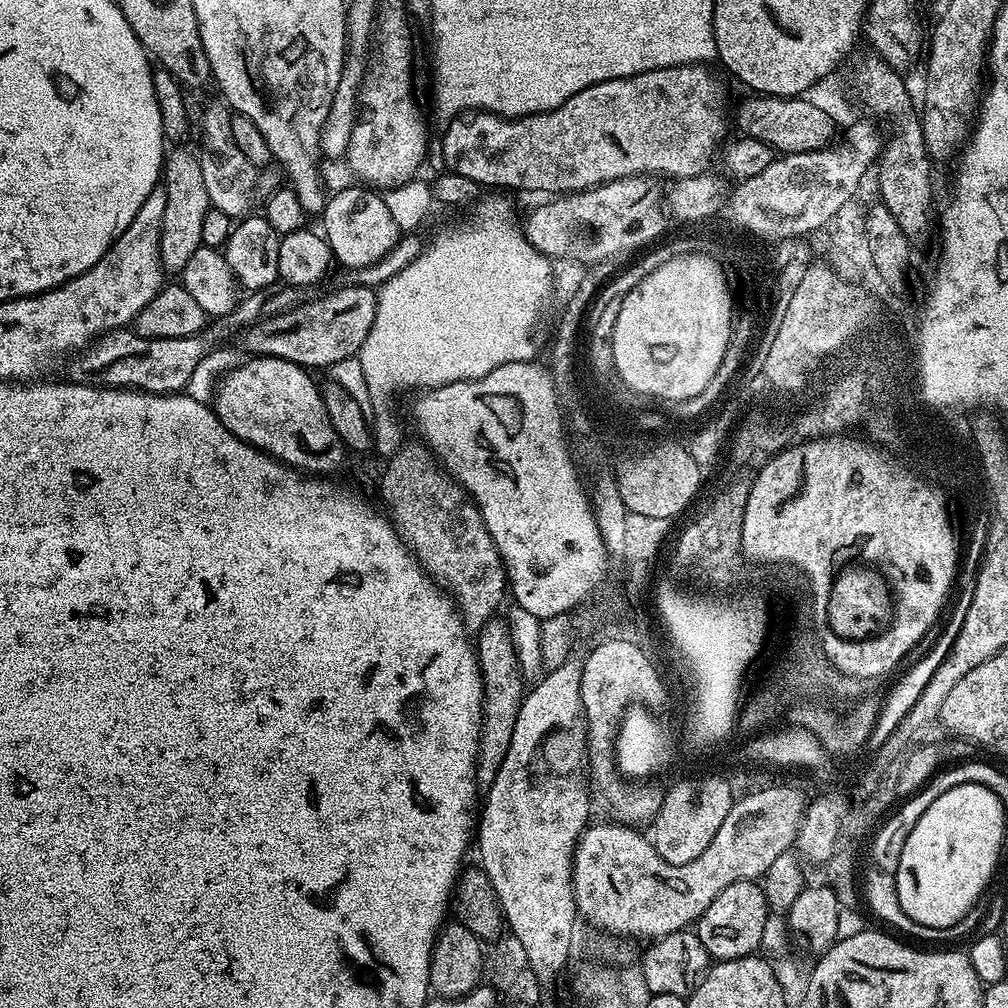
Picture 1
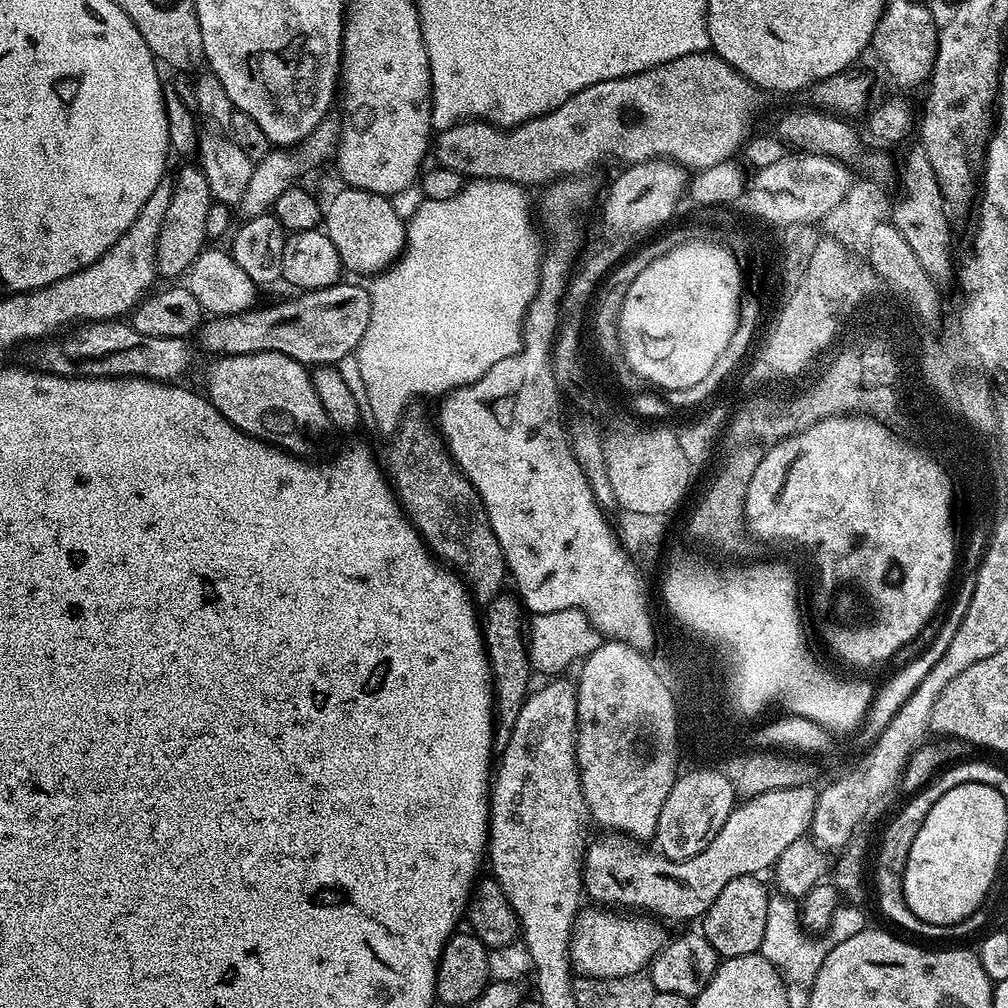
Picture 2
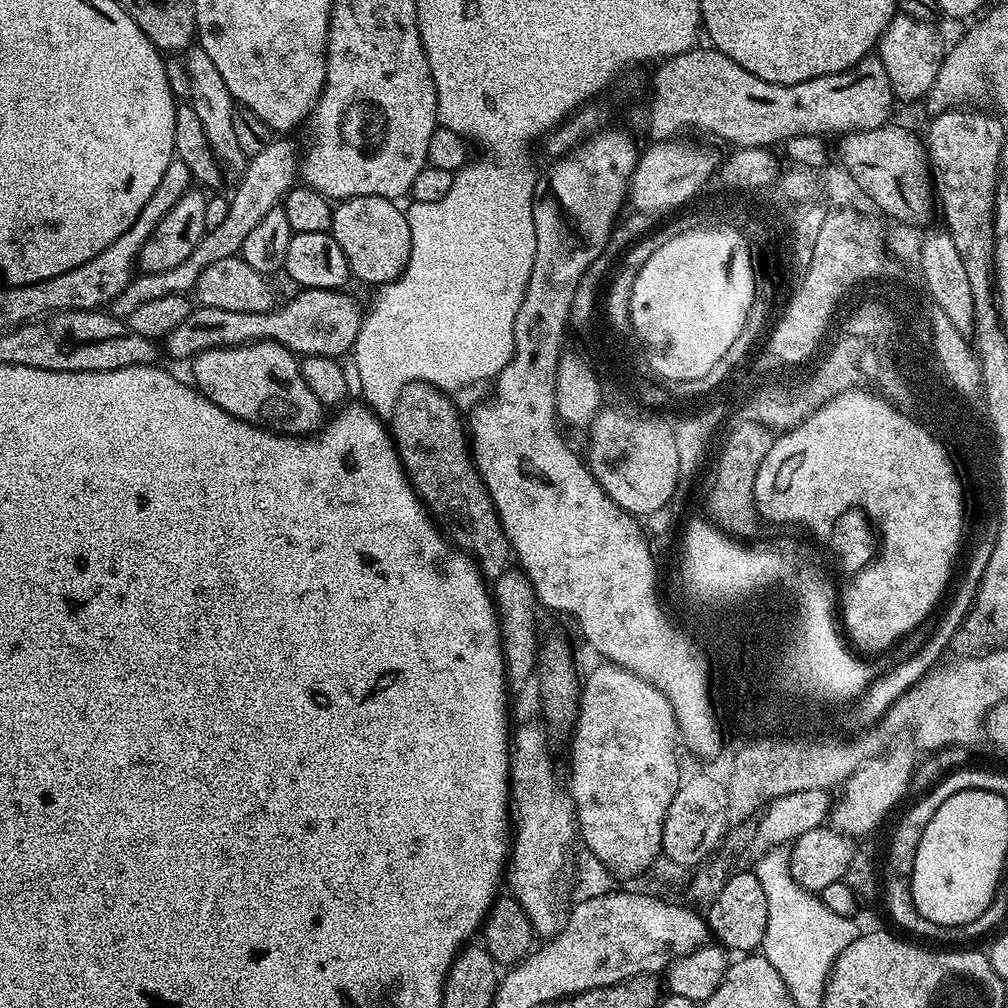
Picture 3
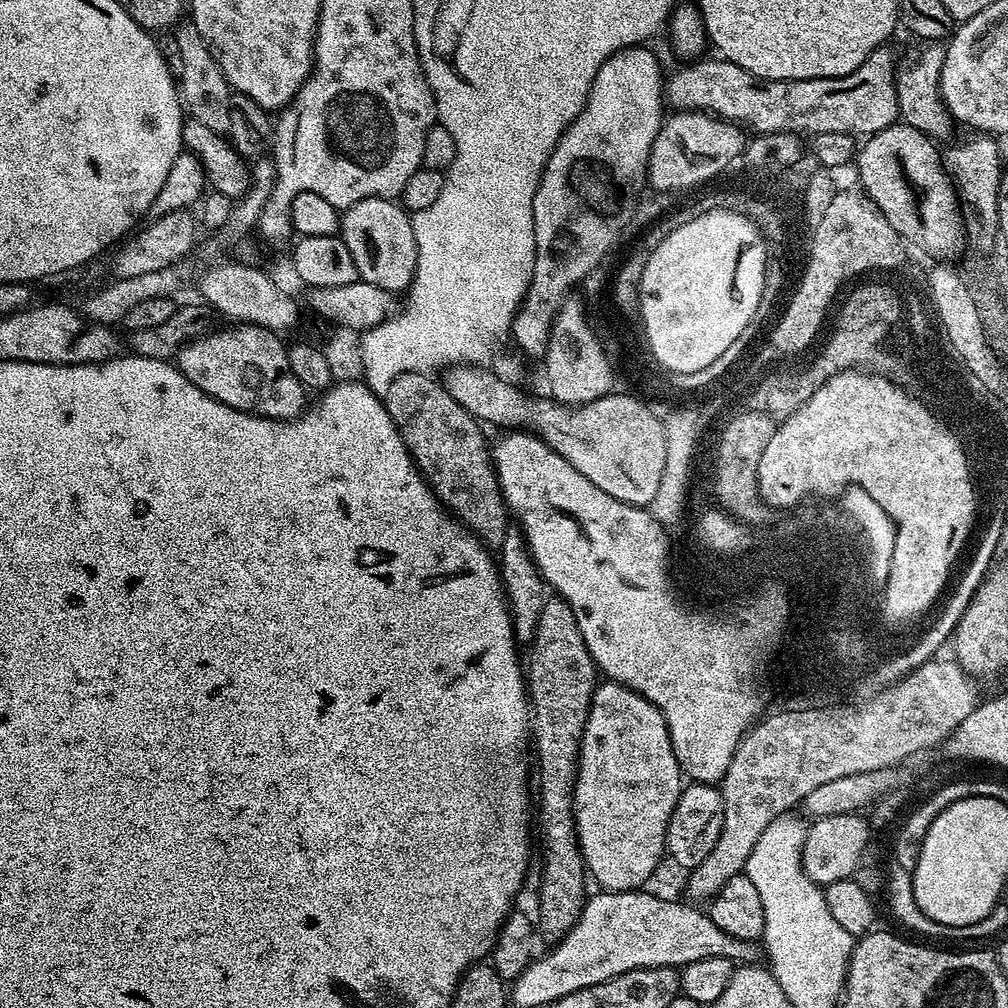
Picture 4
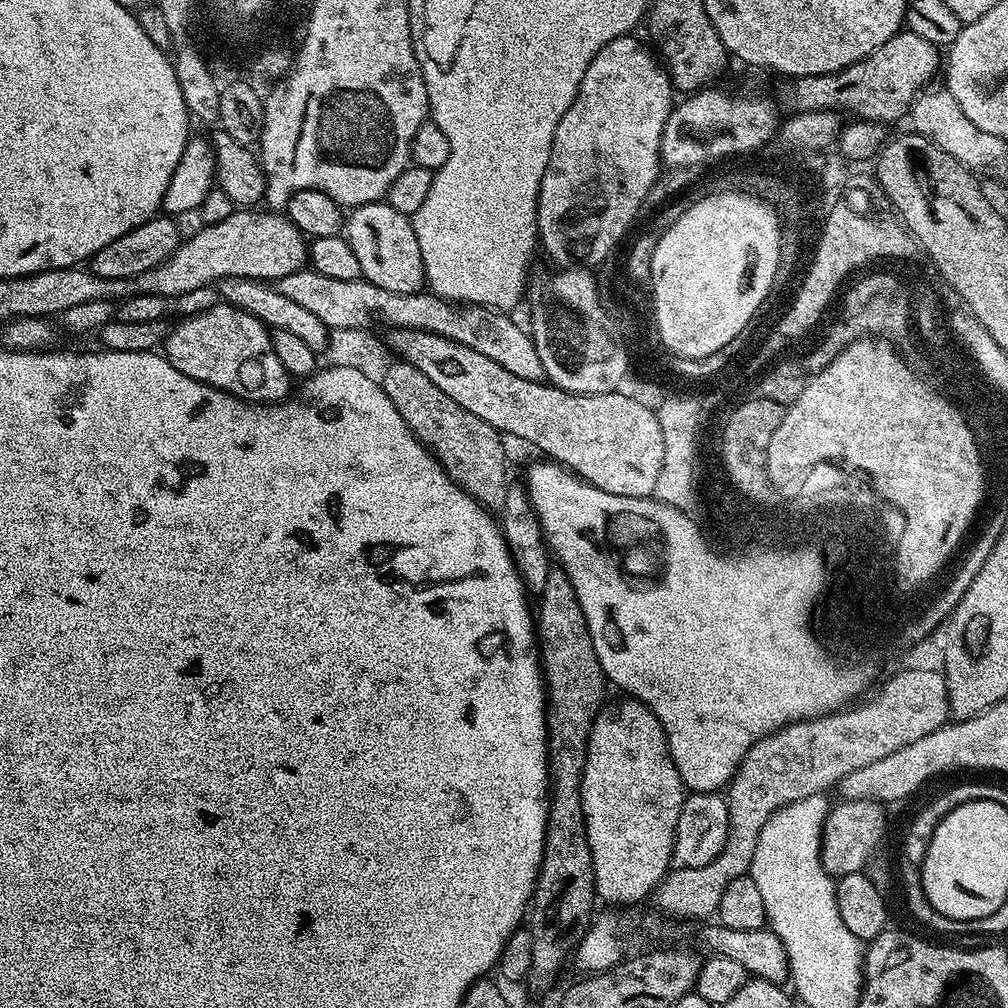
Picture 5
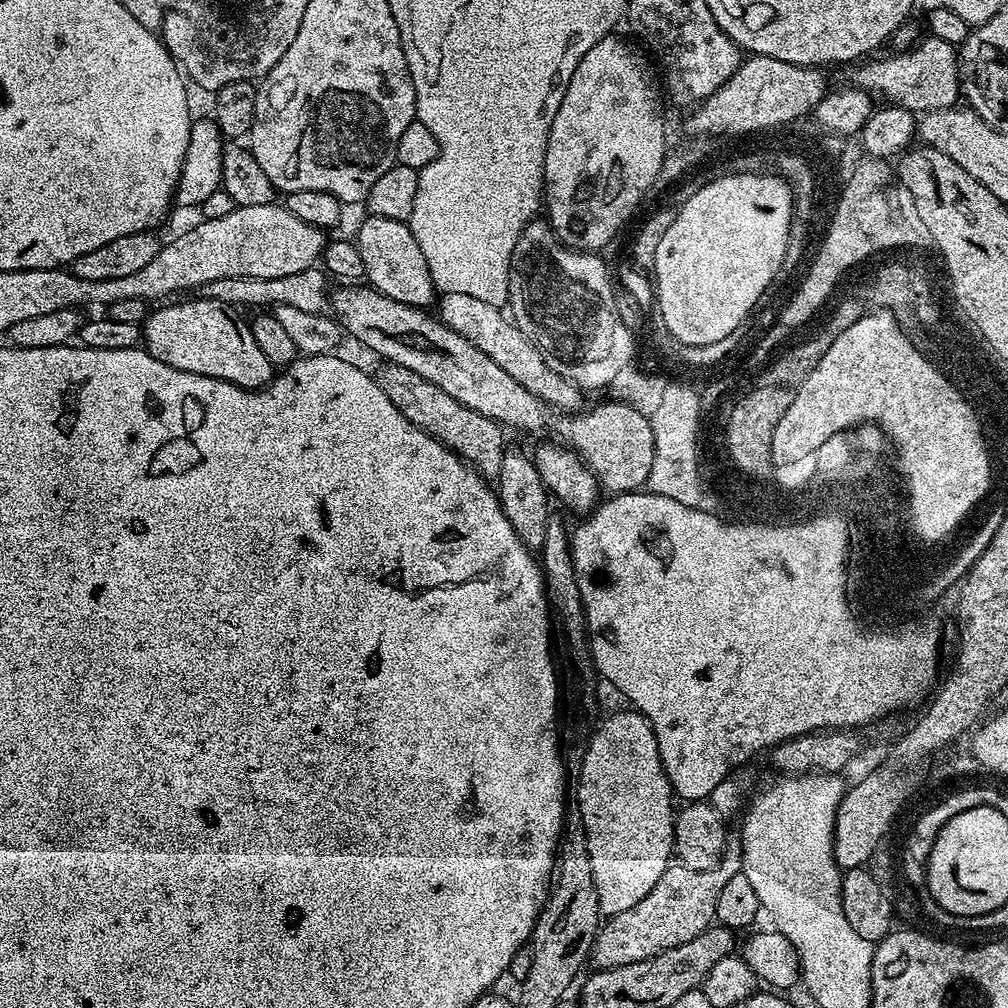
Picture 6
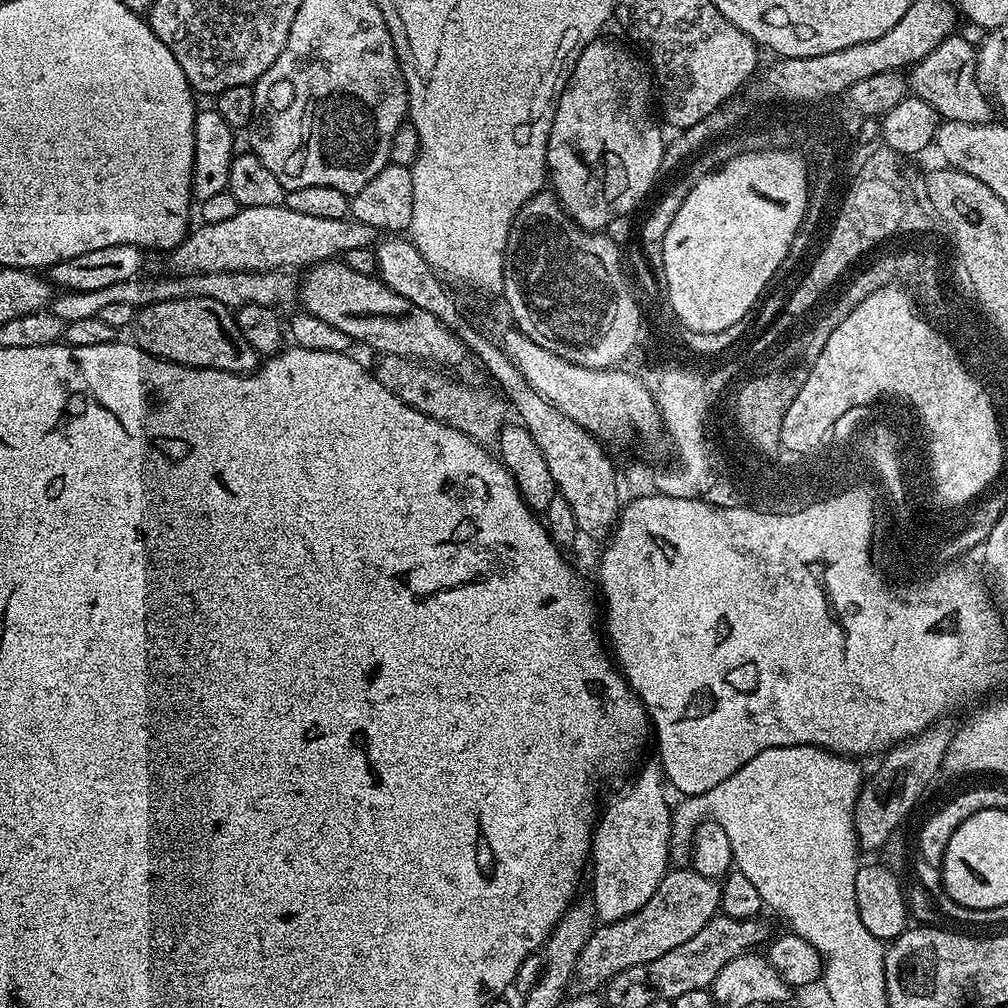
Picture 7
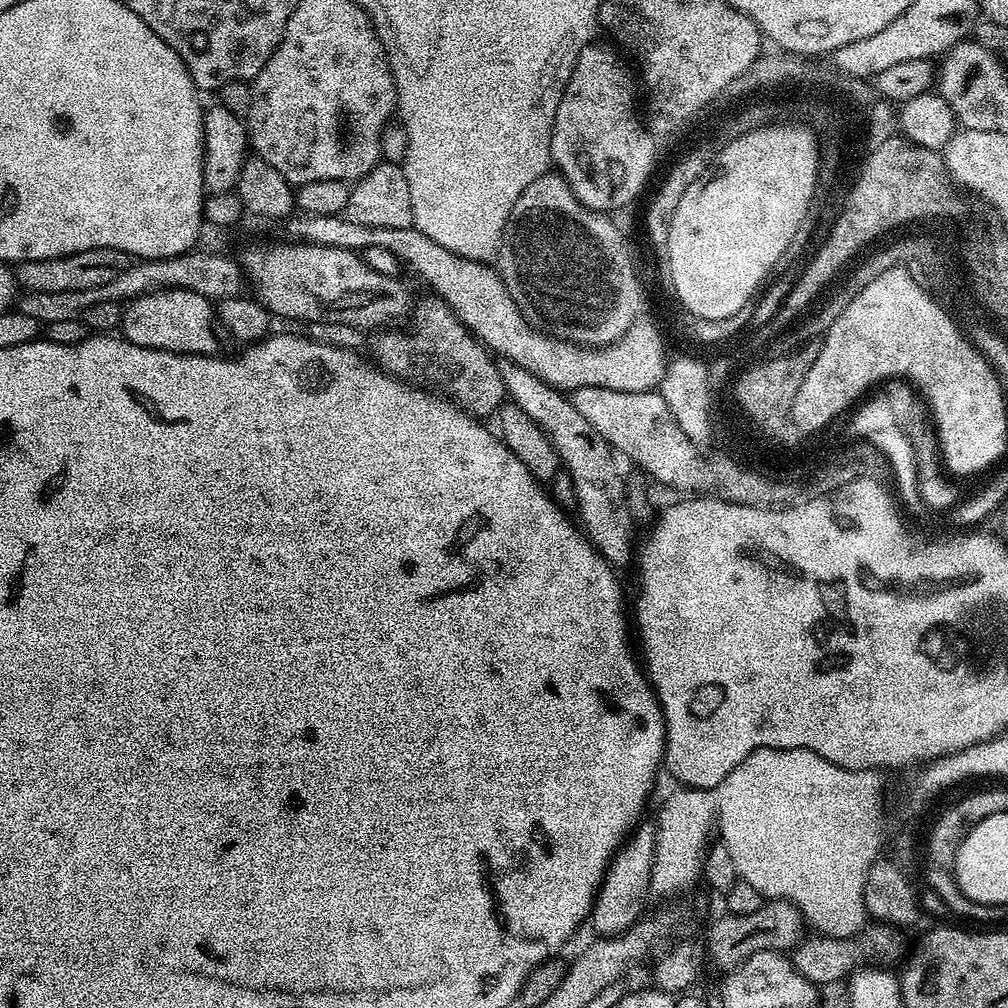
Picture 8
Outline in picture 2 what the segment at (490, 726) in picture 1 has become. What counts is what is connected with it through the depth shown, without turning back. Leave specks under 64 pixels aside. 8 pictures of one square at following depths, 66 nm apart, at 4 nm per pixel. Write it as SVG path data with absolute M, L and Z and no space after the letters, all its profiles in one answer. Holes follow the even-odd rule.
M501 594L487 601L488 613L482 616L484 652L492 671L492 699L494 701L494 744L502 750L510 742L514 722L522 714L522 706L530 695L528 683L534 677L533 661L530 659L530 644L526 639L526 620L520 617L522 604L515 595Z

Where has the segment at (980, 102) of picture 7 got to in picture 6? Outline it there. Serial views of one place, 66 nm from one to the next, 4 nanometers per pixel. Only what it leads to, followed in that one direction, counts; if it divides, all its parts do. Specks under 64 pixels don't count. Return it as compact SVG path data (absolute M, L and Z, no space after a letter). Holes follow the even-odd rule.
M931 35L925 39L911 48L893 51L893 56L864 62L869 64L861 63L856 72L855 87L864 88L877 97L885 96L889 105L900 105L915 114L953 107L962 96L961 57L957 45Z

